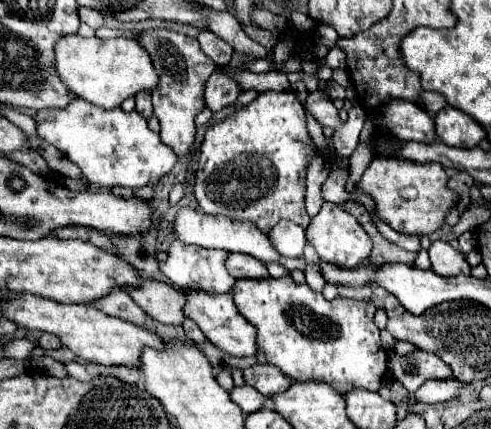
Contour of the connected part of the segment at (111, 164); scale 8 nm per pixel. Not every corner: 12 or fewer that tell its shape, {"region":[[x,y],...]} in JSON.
{"region":[[73,98],[37,138],[91,186],[141,188],[177,162],[135,110]]}

